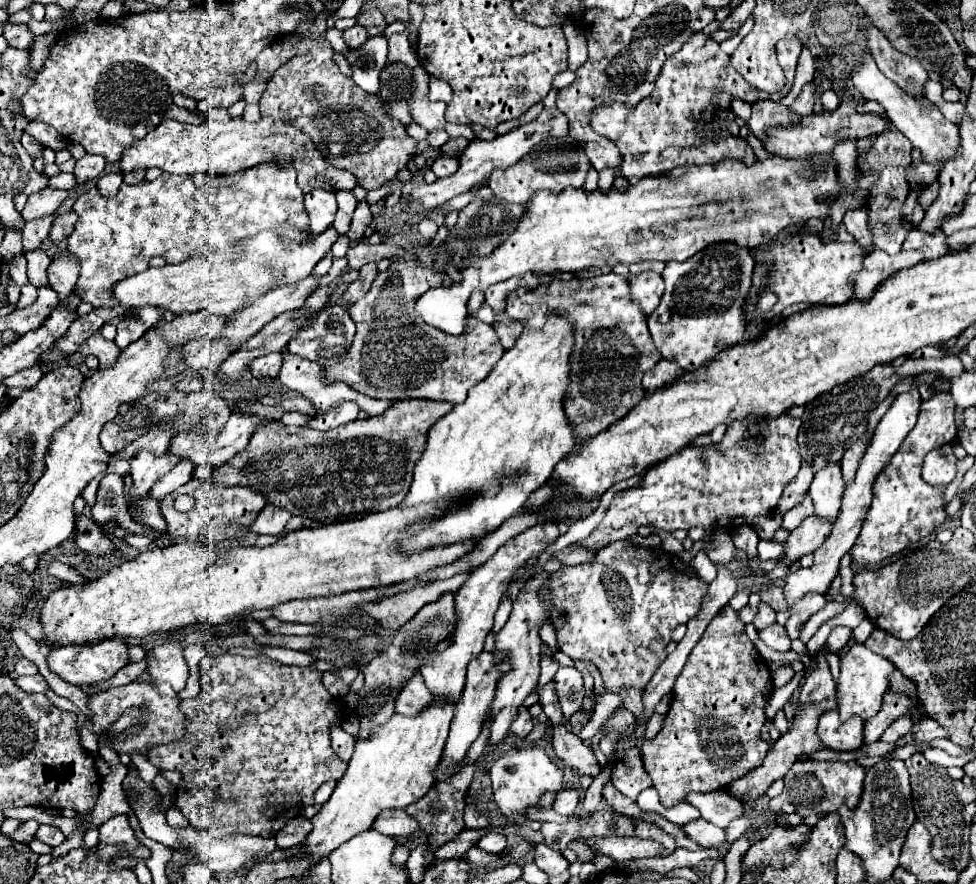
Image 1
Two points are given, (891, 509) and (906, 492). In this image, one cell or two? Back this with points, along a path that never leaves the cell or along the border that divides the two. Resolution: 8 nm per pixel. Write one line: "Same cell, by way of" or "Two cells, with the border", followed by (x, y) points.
Same cell, by way of (896, 500)

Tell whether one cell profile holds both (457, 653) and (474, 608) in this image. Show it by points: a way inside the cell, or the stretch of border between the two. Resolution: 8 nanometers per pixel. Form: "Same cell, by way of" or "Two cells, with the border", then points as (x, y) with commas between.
Same cell, by way of (470, 631)

